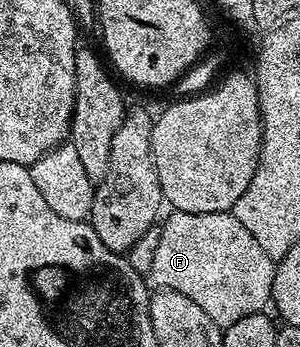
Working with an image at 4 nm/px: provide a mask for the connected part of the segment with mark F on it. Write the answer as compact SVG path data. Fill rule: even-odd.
M178 210L171 211L169 215L161 223L158 247L154 252L152 266L146 273L146 280L151 287L178 291L188 296L221 328L237 323L243 316L261 313L271 303L273 280L276 275L275 259L263 251L258 240L238 222L231 211L184 213Z

